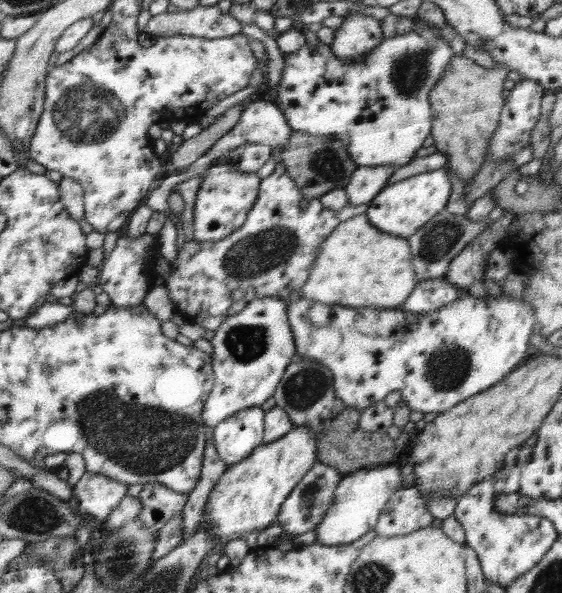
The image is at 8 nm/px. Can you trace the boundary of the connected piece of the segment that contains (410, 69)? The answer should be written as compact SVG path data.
M413 18L416 23L416 30L412 32L404 32L404 34L390 36L390 38L384 38L382 44L378 48L372 50L371 53L356 63L344 63L343 60L335 58L331 47L323 42L318 43L316 46L304 45L300 50L296 50L294 53L285 55L286 65L283 68L282 77L277 89L276 100L274 104L278 108L282 108L282 113L288 121L288 126L294 131L302 131L310 135L332 135L336 139L342 141L342 145L346 147L346 151L350 155L350 158L356 162L359 166L396 166L402 168L406 166L408 162L412 162L416 159L416 152L419 148L424 148L424 142L428 142L428 138L432 138L432 129L434 128L434 107L432 106L432 100L430 98L431 93L435 90L436 84L439 84L440 77L444 76L444 73L448 70L448 65L452 58L456 56L455 50L450 43L444 42L444 38L440 36L440 28L434 26L430 22L424 22L423 19Z

